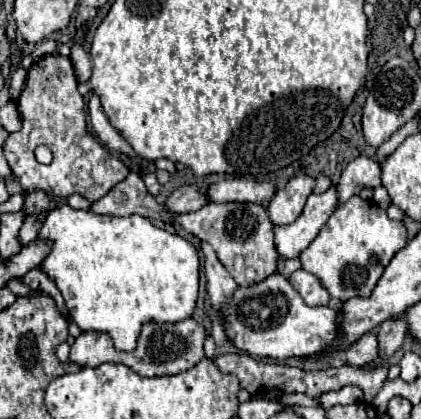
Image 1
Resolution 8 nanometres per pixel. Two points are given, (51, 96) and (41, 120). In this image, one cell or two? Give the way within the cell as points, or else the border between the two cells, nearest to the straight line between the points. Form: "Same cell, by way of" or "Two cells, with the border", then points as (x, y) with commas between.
Same cell, by way of (46, 108)

